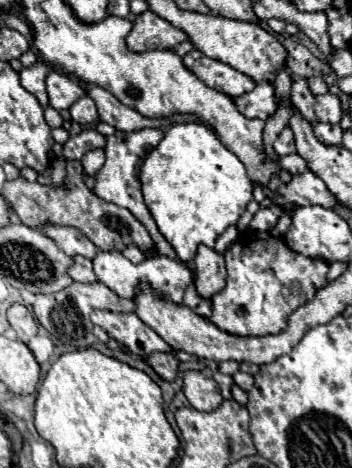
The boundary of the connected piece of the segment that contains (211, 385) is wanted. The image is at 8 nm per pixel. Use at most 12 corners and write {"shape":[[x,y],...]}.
{"shape":[[188,370],[184,396],[202,412],[220,406],[222,394],[214,378]]}

